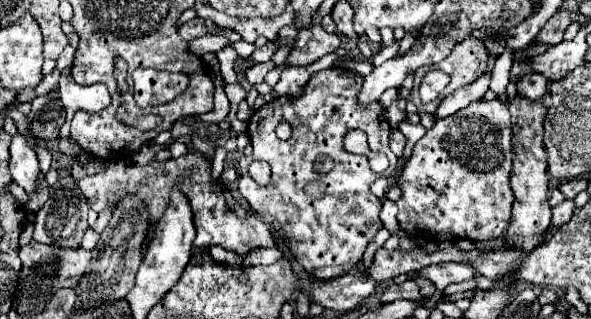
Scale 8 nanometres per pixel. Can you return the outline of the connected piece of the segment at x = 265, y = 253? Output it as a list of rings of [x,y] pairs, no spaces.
[[[254,248],[244,256],[244,262],[276,262],[282,258],[278,248]]]

